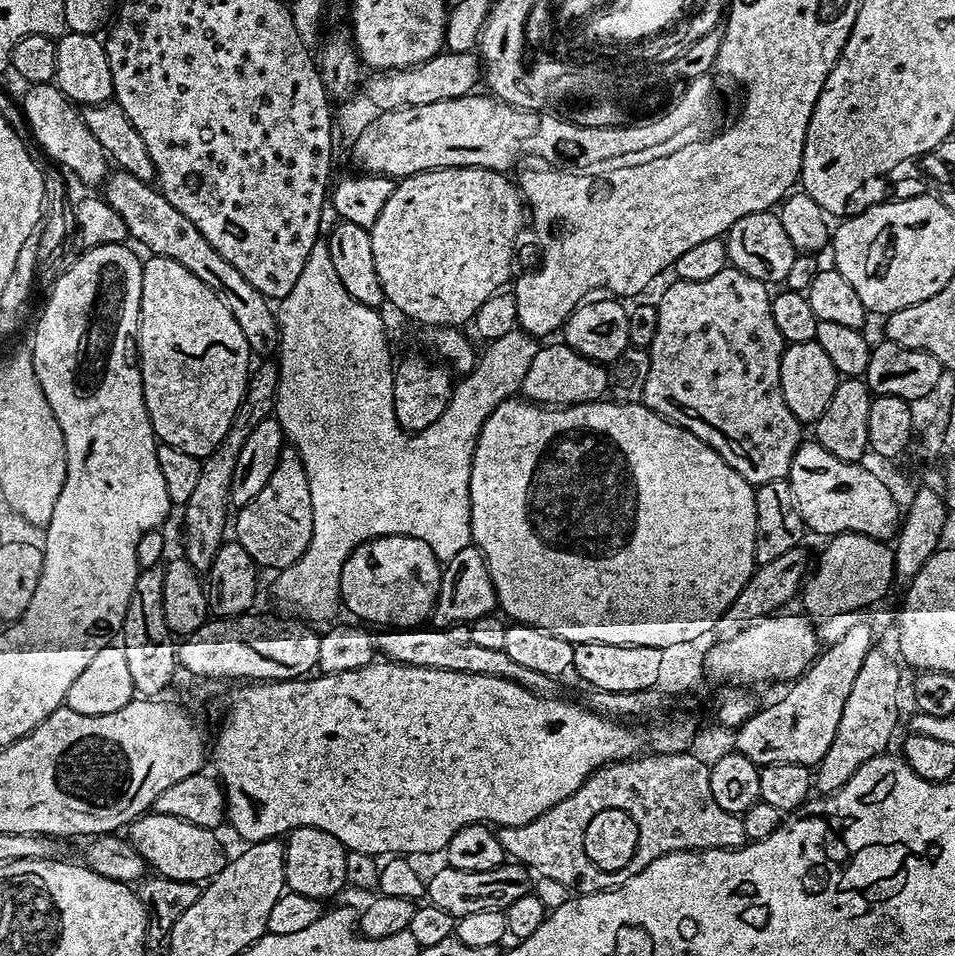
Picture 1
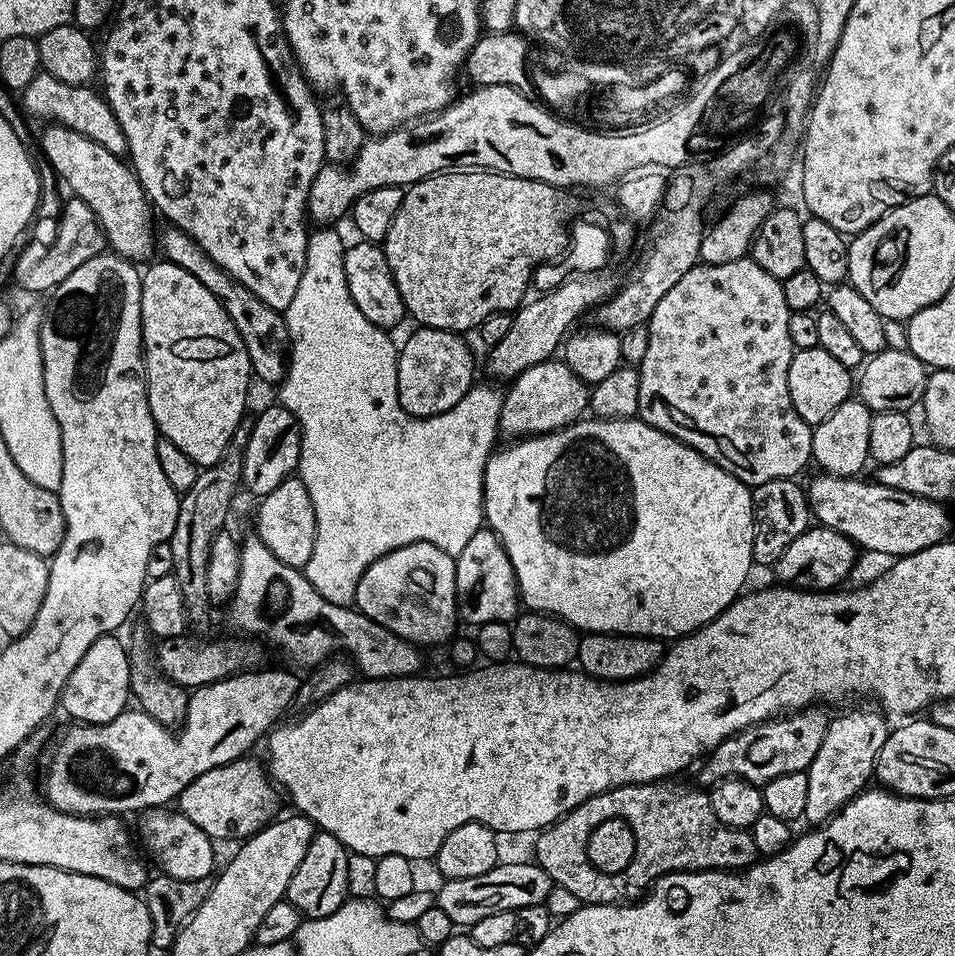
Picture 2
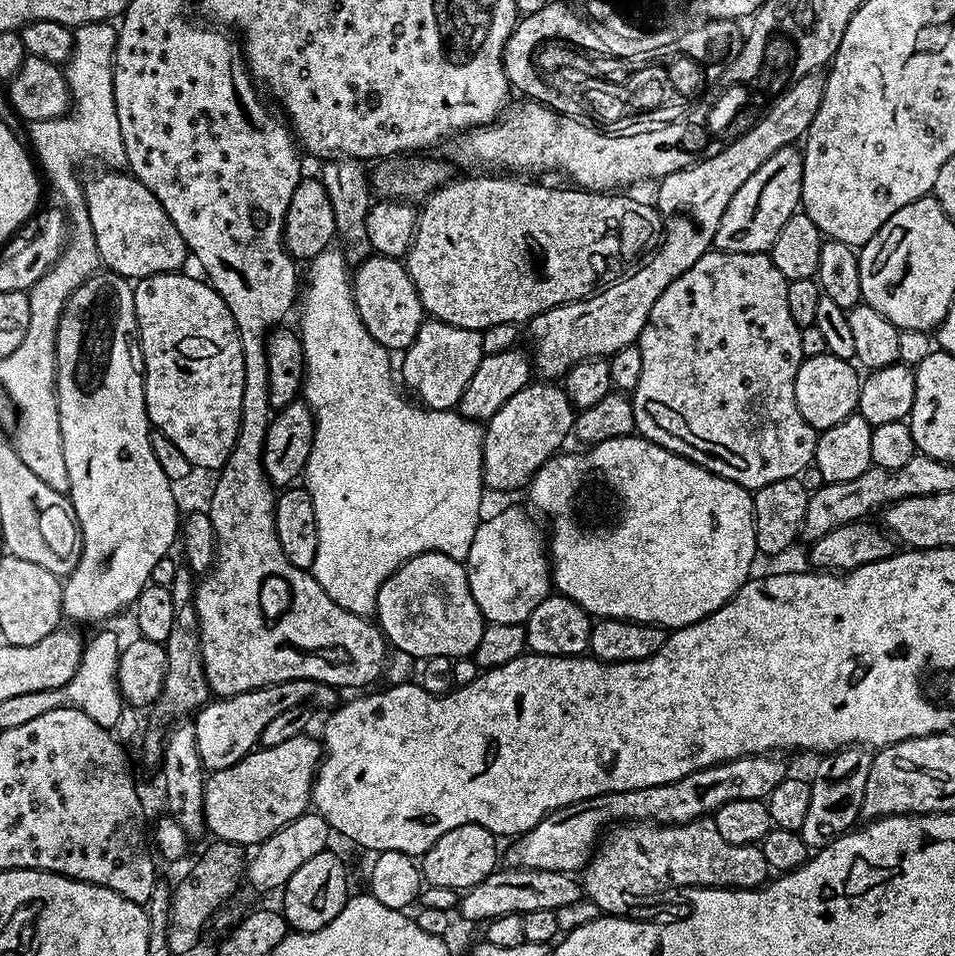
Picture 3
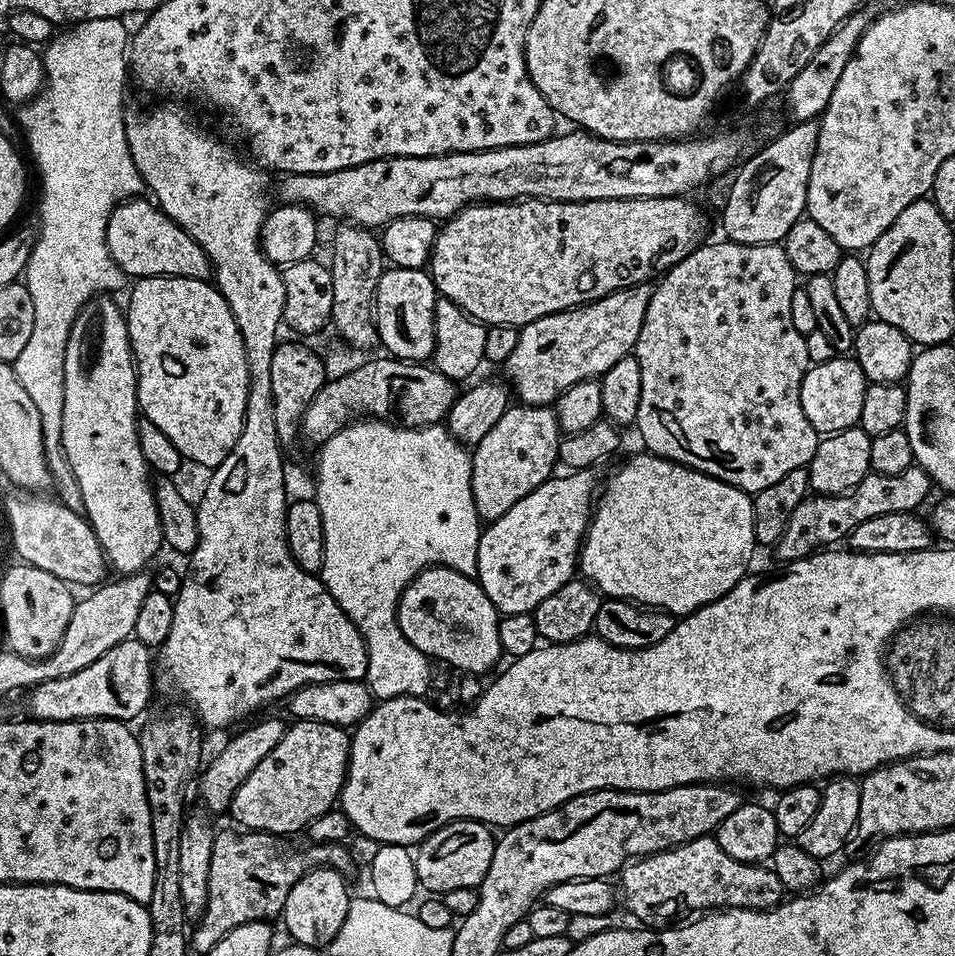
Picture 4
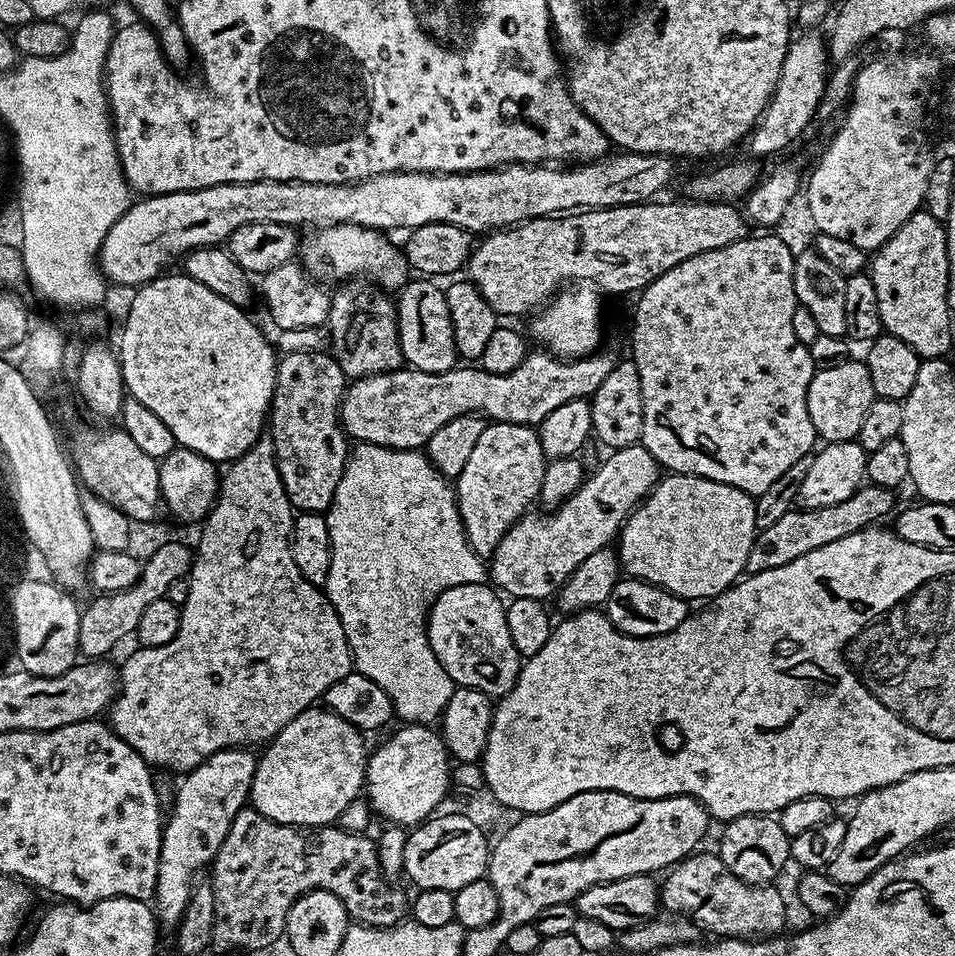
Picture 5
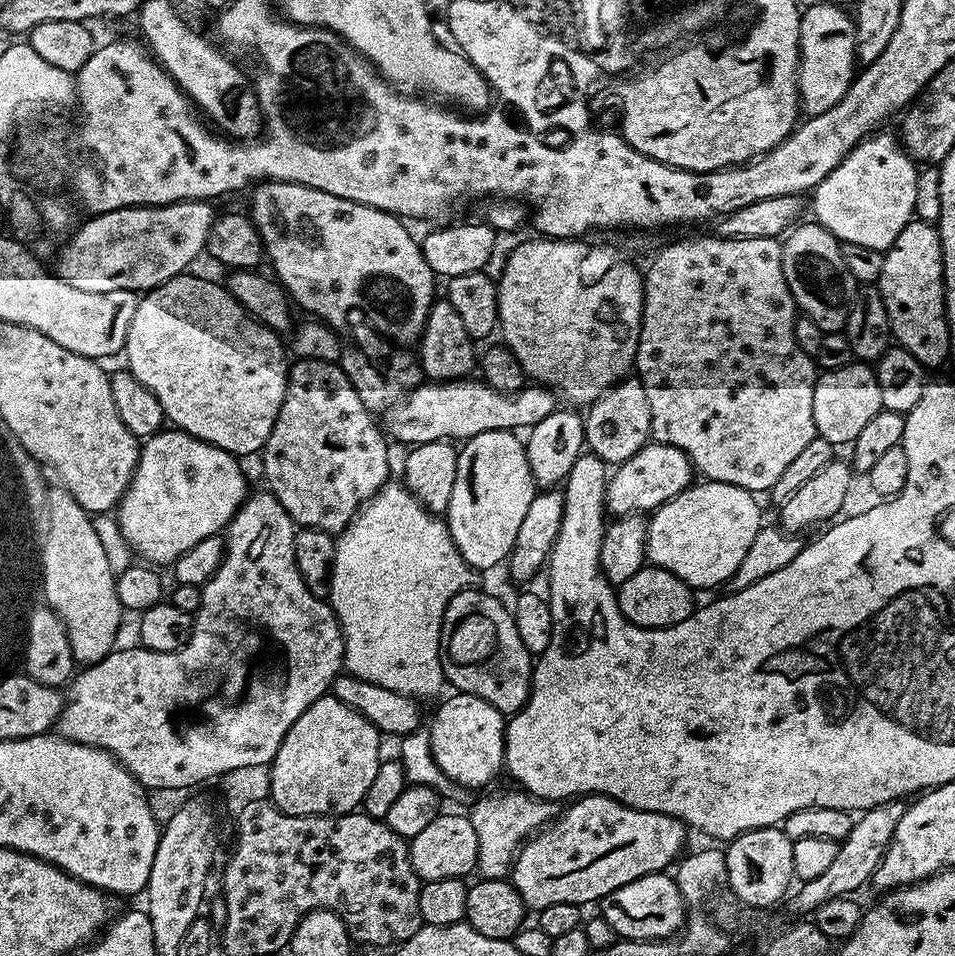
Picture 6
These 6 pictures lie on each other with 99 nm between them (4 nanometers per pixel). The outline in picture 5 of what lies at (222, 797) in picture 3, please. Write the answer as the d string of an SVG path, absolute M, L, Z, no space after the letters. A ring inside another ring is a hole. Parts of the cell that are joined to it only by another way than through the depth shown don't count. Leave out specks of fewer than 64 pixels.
M323 706L306 709L259 753L252 779L251 807L255 808L258 814L274 822L292 824L295 828L335 825L342 810L346 810L346 806L350 806L350 802L357 800L365 791L370 748L364 745L364 740L365 733L350 722L346 722L346 718L338 718L338 714L329 712Z

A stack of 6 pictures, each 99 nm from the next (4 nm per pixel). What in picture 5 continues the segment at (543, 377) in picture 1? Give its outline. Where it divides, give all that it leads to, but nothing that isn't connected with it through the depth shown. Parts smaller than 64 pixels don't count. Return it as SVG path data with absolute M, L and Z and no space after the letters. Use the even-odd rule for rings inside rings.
M495 422L484 427L482 438L474 442L474 450L470 453L466 466L462 466L462 474L454 480L454 495L460 511L460 521L470 546L477 554L485 558L491 557L498 542L502 542L506 530L510 530L510 526L517 524L520 517L531 509L528 507L532 503L534 505L537 503L545 463L546 457L542 450L540 433L535 427L526 424L497 424Z

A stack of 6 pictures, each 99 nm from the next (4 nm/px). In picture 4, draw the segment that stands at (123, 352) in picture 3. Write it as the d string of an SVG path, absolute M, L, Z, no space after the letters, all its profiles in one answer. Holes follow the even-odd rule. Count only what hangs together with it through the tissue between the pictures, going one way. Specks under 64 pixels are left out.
M101 294L85 304L74 318L64 355L64 405L62 406L62 446L78 478L84 503L83 515L92 525L104 551L105 561L127 574L147 569L152 555L162 548L164 535L156 505L153 481L148 481L150 469L138 446L136 421L136 362L132 359L132 344L128 340L128 321L115 299Z

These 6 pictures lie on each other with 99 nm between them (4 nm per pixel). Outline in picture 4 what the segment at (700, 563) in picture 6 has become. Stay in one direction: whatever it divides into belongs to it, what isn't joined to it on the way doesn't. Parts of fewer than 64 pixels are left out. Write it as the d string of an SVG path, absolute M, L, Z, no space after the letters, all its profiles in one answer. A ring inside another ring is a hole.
M643 454L632 456L609 480L608 489L595 501L592 519L588 521L588 531L584 533L584 542L580 546L578 572L597 592L613 600L630 600L634 604L642 604L649 608L659 608L661 612L670 612L673 617L683 618L697 612L702 606L722 598L722 594L730 591L749 571L748 563L752 560L752 551L758 548L754 534L754 518L752 517L752 496L740 488L730 486L718 478L706 475L696 468L687 468L677 464L675 460L666 460L663 456Z

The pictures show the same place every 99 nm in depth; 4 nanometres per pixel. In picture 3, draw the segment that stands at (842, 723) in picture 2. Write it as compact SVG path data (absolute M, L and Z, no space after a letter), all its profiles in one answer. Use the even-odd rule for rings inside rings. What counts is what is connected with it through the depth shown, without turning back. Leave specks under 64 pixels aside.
M849 746L825 755L824 760L816 768L816 773L810 776L810 811L806 814L806 822L802 822L799 833L802 842L809 850L819 850L834 842L853 827L855 820L861 819L860 807L866 794L866 774L870 774L873 753L860 746Z

